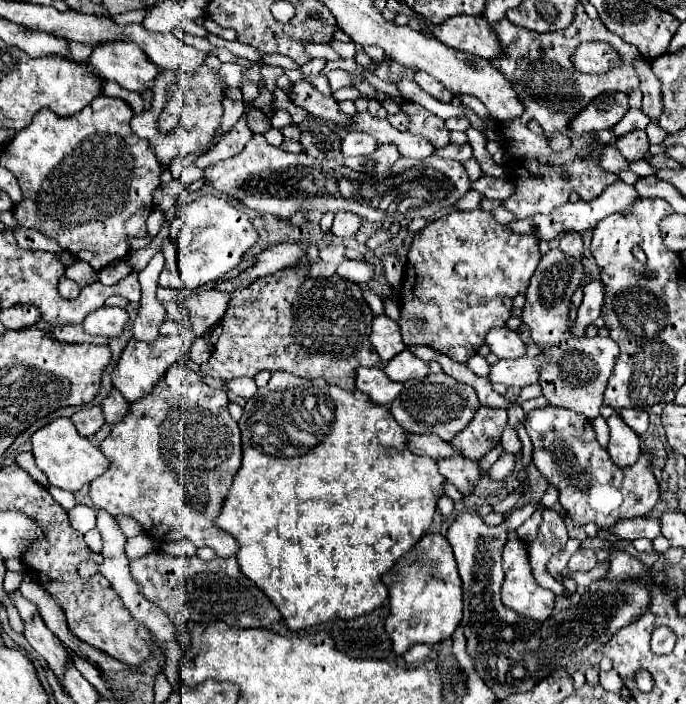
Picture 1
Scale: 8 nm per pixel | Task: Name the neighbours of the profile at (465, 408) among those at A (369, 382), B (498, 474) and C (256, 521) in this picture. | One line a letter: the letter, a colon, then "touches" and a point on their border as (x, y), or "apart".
A: touches (397, 395)
B: apart
C: touches (396, 420)

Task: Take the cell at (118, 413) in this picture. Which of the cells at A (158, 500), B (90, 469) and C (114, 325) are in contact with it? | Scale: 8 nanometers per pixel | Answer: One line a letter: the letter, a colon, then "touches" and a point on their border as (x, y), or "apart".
A: touches (123, 417)
B: apart
C: apart

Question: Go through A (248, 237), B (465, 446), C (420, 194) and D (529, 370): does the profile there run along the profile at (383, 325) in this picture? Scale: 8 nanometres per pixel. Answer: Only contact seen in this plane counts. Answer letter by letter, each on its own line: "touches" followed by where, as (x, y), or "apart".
A: apart
B: apart
C: apart
D: apart

